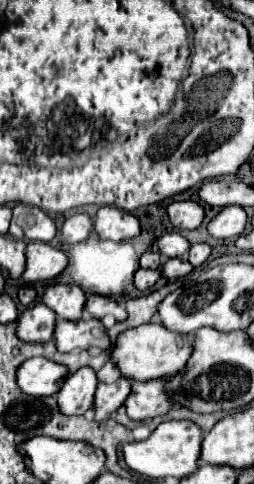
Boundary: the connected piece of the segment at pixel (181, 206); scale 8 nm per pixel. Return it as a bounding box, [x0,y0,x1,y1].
[166,201,204,229]

